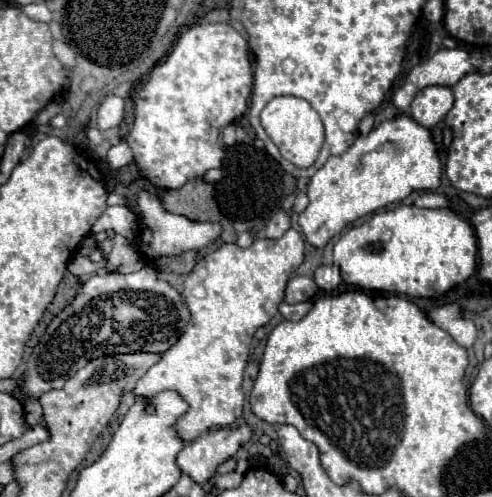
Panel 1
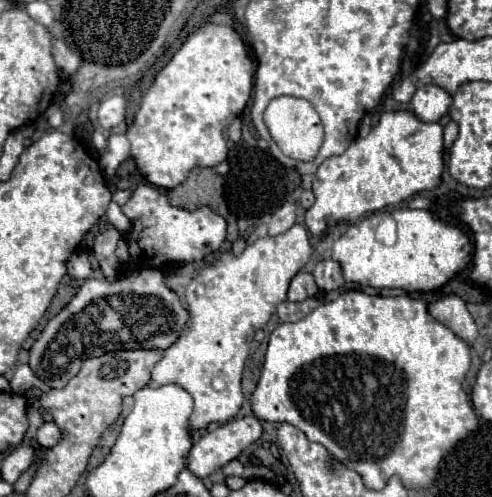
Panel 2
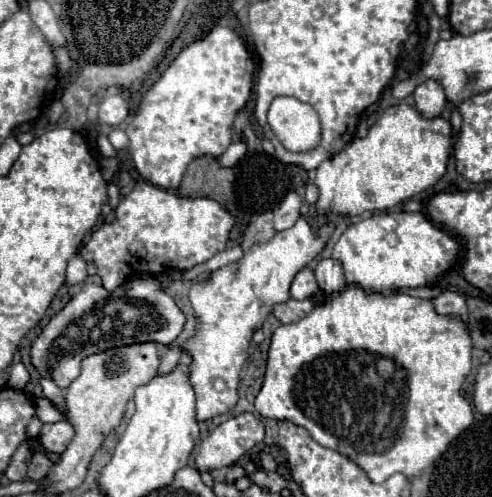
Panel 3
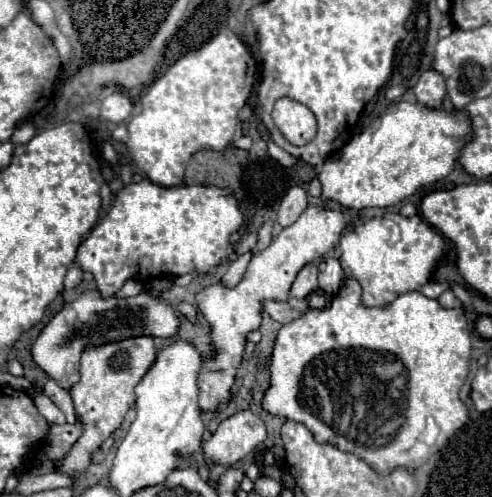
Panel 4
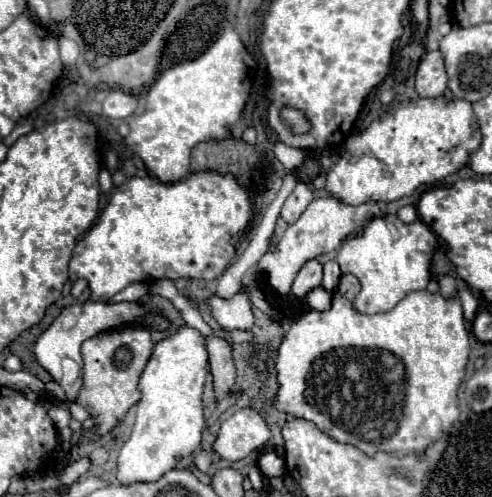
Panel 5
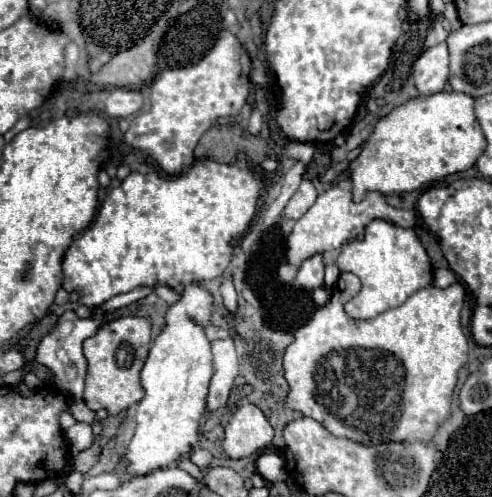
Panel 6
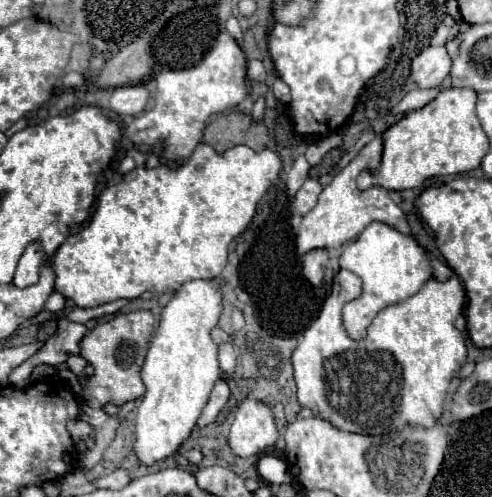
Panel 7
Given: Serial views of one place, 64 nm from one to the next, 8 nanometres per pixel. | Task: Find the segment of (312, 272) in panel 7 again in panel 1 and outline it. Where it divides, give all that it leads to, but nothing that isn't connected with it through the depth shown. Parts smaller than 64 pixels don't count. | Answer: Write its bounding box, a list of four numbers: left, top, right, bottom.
[284,276,318,304]

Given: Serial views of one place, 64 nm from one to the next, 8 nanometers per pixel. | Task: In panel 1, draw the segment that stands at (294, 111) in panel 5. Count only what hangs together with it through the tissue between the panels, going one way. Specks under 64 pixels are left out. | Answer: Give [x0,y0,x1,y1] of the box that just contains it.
[260,96,324,168]

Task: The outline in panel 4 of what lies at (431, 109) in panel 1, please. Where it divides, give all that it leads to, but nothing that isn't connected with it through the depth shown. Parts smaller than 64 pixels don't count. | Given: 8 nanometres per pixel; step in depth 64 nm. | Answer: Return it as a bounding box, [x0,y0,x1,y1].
[412,70,446,108]

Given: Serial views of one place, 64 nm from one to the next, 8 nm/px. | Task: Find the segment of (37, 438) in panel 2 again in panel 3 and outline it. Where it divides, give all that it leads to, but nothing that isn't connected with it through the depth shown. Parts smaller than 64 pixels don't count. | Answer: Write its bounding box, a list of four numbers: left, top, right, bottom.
[40,422,74,454]

